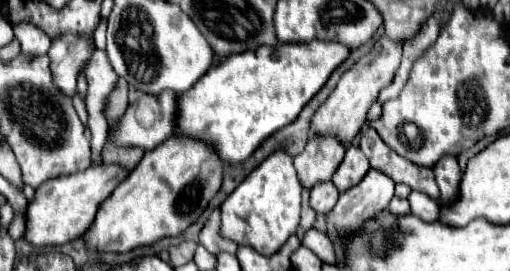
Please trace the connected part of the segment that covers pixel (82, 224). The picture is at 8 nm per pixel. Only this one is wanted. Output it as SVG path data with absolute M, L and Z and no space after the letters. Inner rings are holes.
M93 165L83 173L73 173L67 177L55 177L51 181L45 181L37 189L35 201L29 203L25 239L33 247L47 247L47 245L61 245L81 237L95 221L101 201L105 201L127 175L129 169L119 165Z

